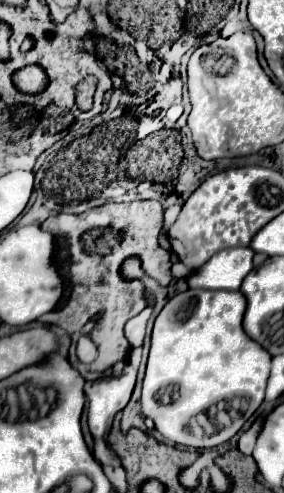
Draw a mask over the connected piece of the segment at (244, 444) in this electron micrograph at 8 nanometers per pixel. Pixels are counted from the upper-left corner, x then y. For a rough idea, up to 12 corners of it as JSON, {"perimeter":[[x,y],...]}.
{"perimeter":[[260,422],[240,436],[238,448],[242,454],[252,454]]}

